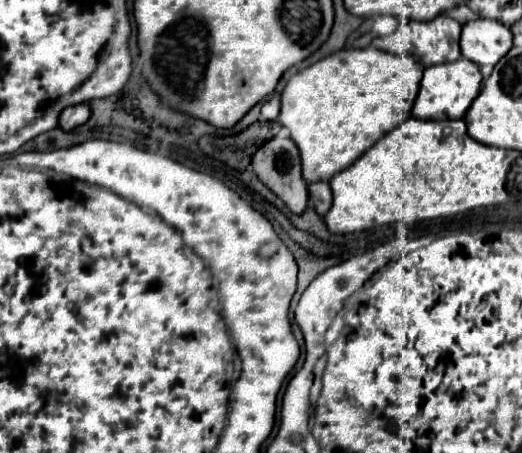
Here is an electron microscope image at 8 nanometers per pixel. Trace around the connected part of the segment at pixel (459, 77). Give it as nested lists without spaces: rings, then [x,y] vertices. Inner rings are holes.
[[[458,59],[452,63],[426,67],[412,115],[420,119],[436,119],[436,121],[444,117],[464,117],[472,101],[478,97],[480,85],[482,85],[482,73],[480,67],[474,65],[472,61]]]

